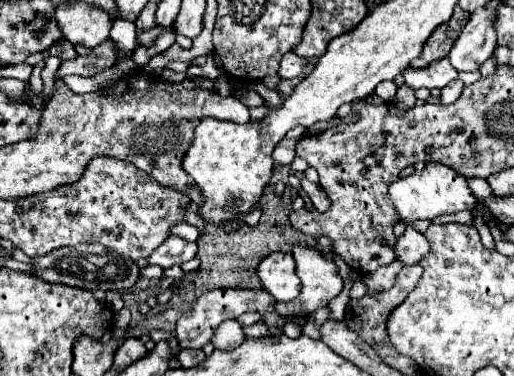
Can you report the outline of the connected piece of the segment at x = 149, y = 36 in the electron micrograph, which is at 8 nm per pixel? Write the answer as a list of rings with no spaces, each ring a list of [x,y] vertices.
[[[156,25],[154,29],[151,29],[150,31],[147,31],[146,33],[142,34],[139,39],[140,39],[140,44],[145,47],[150,47],[154,43],[154,39],[158,37],[158,35],[162,35],[164,31],[170,31],[172,29],[171,27],[169,28],[164,28],[160,27],[160,25]]]

